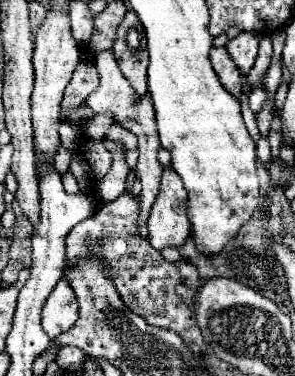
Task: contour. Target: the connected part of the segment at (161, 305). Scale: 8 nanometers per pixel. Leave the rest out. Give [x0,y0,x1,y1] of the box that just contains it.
[66,192,204,354]

